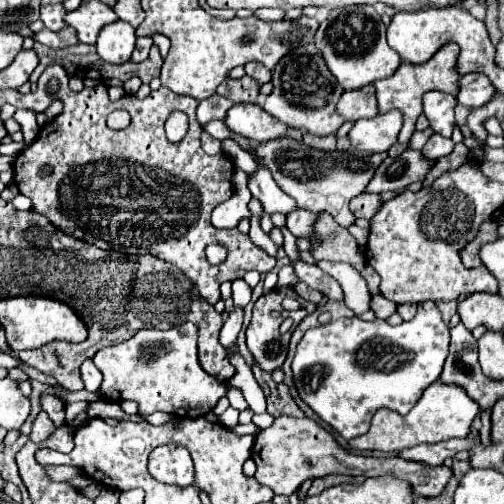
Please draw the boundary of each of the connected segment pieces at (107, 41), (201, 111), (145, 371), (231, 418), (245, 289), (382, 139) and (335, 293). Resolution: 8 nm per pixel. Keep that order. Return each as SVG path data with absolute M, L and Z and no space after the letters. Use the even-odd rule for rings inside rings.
M117 20L105 28L101 28L97 36L97 52L105 62L123 64L131 58L135 48L135 28Z
M213 94L207 100L199 102L199 106L197 106L197 120L199 120L199 124L205 124L205 122L215 120L215 118L223 120L227 110L231 108L231 104L233 104L231 100L223 98L219 94Z
M191 322L171 330L141 330L131 340L103 348L93 358L103 374L101 394L111 402L135 400L139 414L167 412L177 418L209 414L227 394L227 386L209 376L197 360L197 328Z
M230 406L219 416L219 420L227 428L233 429L239 423L239 411Z
M235 280L233 282L233 302L235 306L247 306L251 300L251 288L245 280Z
M399 110L377 114L375 118L357 120L349 132L351 146L357 152L387 152L395 142L401 130L403 116Z
M297 262L295 264L295 272L297 272L299 280L305 282L309 288L323 292L331 300L343 300L343 290L337 284L337 280L331 278L329 274L325 274L321 268L311 266L307 262Z

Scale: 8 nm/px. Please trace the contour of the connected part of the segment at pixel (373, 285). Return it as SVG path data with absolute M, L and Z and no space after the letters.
M319 214L319 220L315 224L315 232L321 238L313 246L313 256L317 260L331 260L331 262L347 262L351 264L369 284L369 292L375 296L379 294L379 276L377 272L367 264L367 260L361 256L361 250L353 236L345 228L339 228L337 222L327 214Z

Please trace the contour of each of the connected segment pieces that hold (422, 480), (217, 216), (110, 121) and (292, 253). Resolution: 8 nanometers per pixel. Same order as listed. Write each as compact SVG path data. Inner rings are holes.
M289 416L275 418L275 422L269 428L265 428L263 432L257 434L251 458L257 464L255 480L261 486L267 486L275 494L283 494L283 496L291 496L293 492L297 492L297 488L309 478L313 480L313 478L329 476L329 474L377 478L383 474L391 474L395 478L411 482L417 496L437 498L437 496L441 496L445 484L451 478L451 470L447 466L433 468L433 466L425 466L419 462L401 460L397 456L369 458L369 456L361 456L361 454L351 454L345 448L341 448L337 444L337 440L311 418L289 418Z
M237 168L231 180L233 196L213 210L211 222L215 228L235 228L243 218L251 220L251 212L247 208L247 202L251 200L251 192L247 188L247 174Z
M115 110L107 118L107 125L113 130L121 130L129 126L130 115L126 110Z
M287 227L281 228L281 232L284 237L283 247L285 250L286 255L291 260L292 264L296 263L297 261L301 260L299 255L299 249L296 244L296 238L289 232Z

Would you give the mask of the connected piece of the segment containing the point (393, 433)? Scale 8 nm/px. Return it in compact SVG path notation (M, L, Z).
M437 380L423 392L423 398L413 406L407 416L385 408L377 410L371 420L369 432L349 440L349 446L353 450L381 450L397 454L403 448L411 448L423 442L433 444L449 438L467 438L471 432L471 424L479 412L479 404L471 400L471 396L463 388L457 388L457 384L441 384L441 380Z

